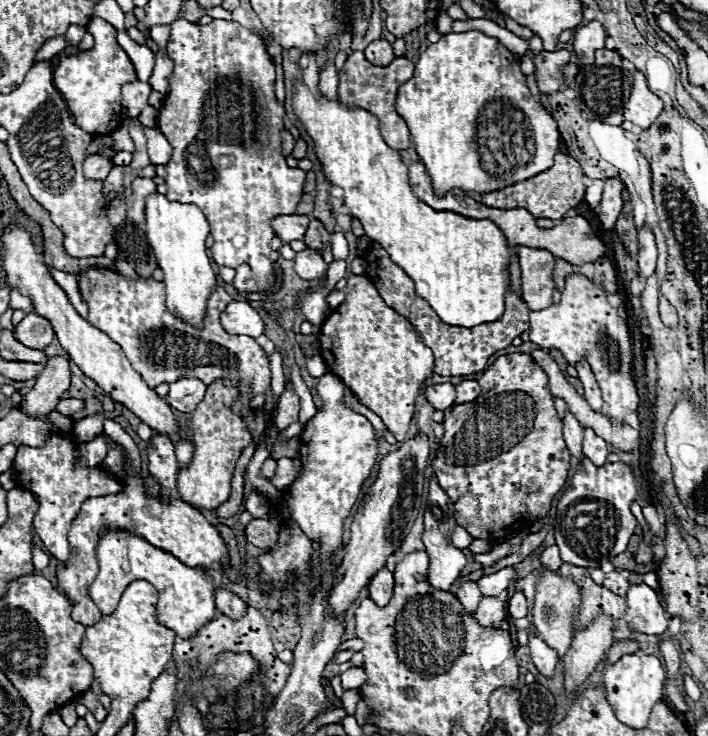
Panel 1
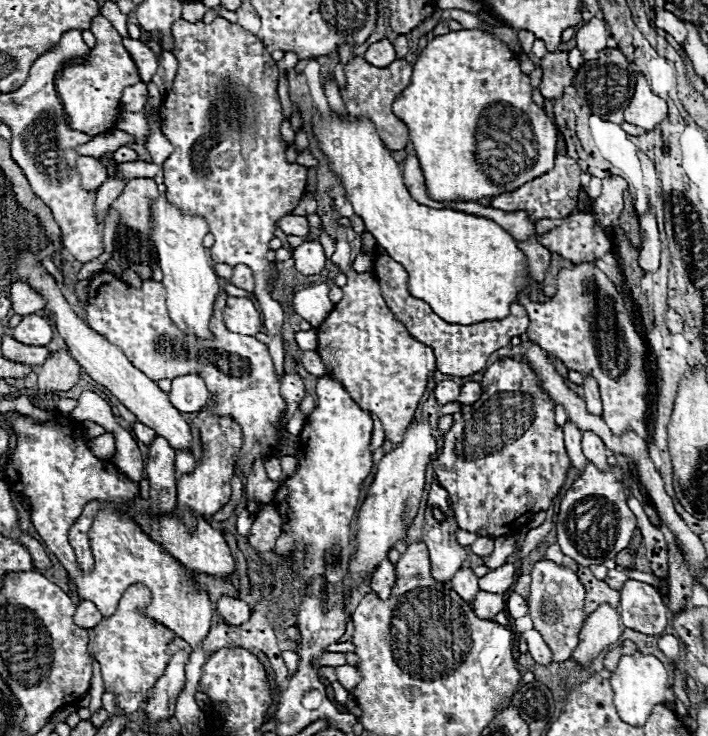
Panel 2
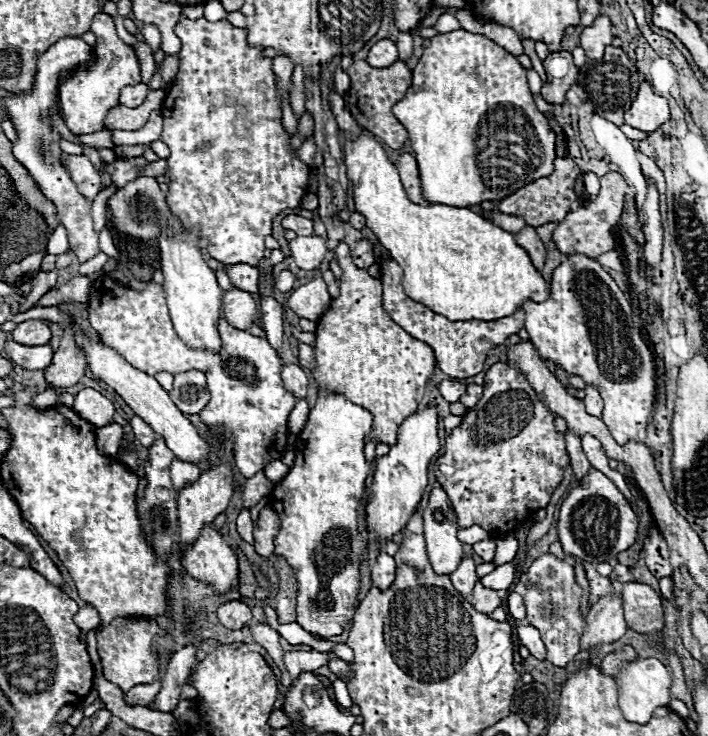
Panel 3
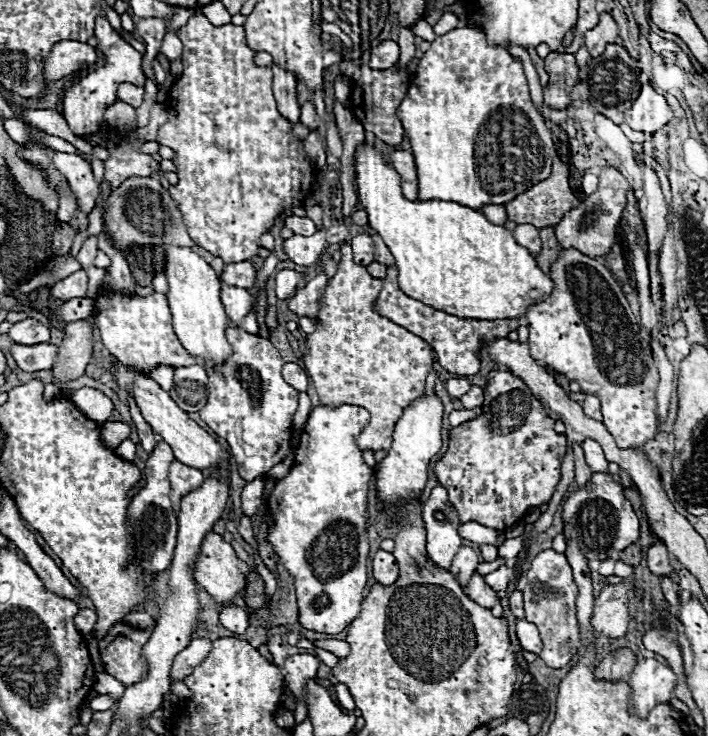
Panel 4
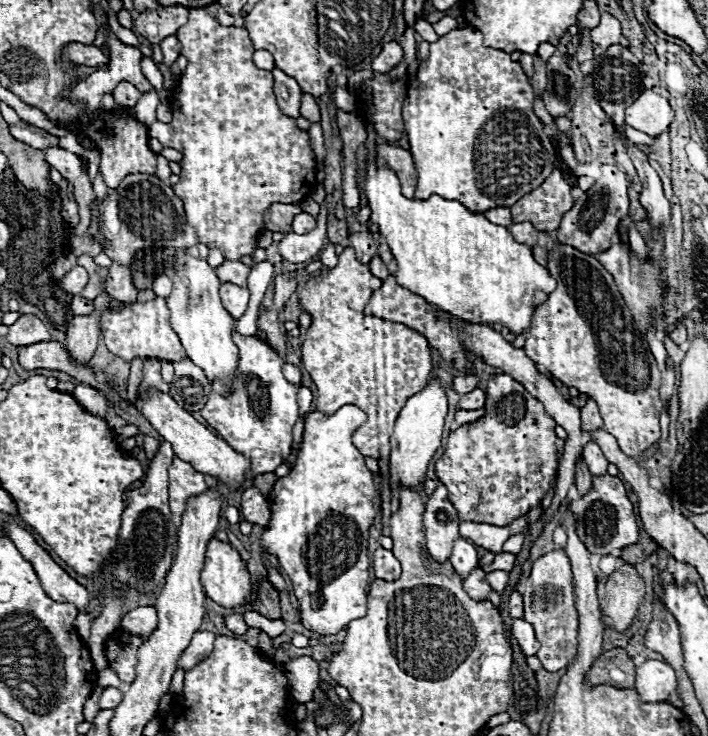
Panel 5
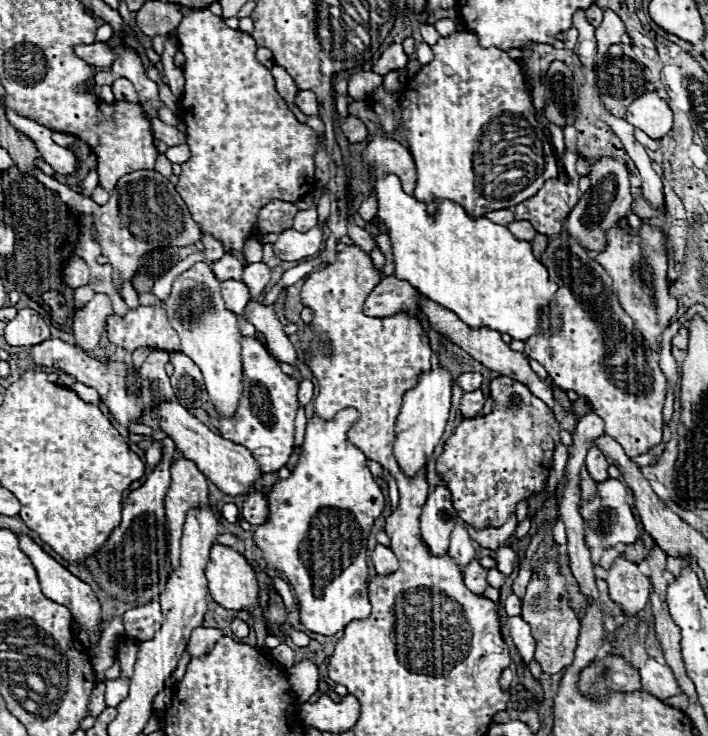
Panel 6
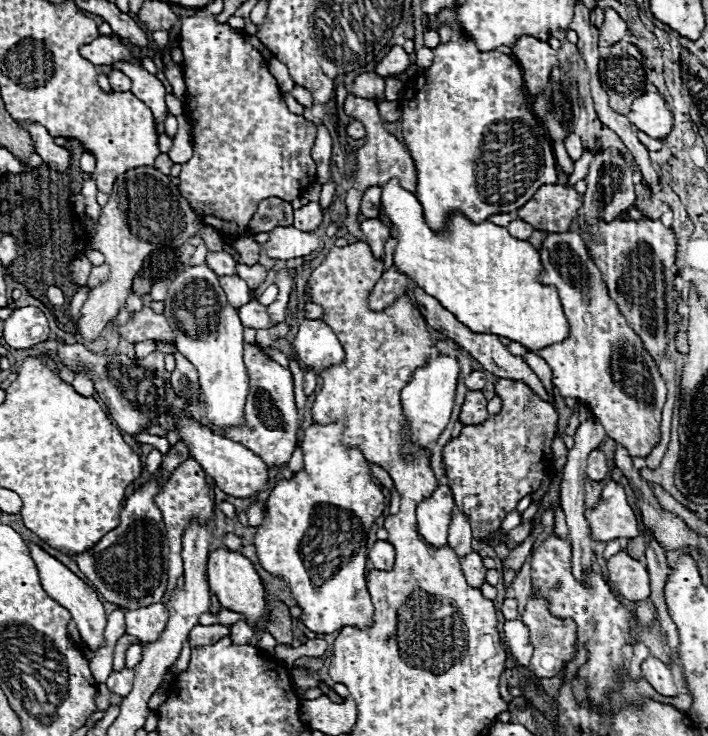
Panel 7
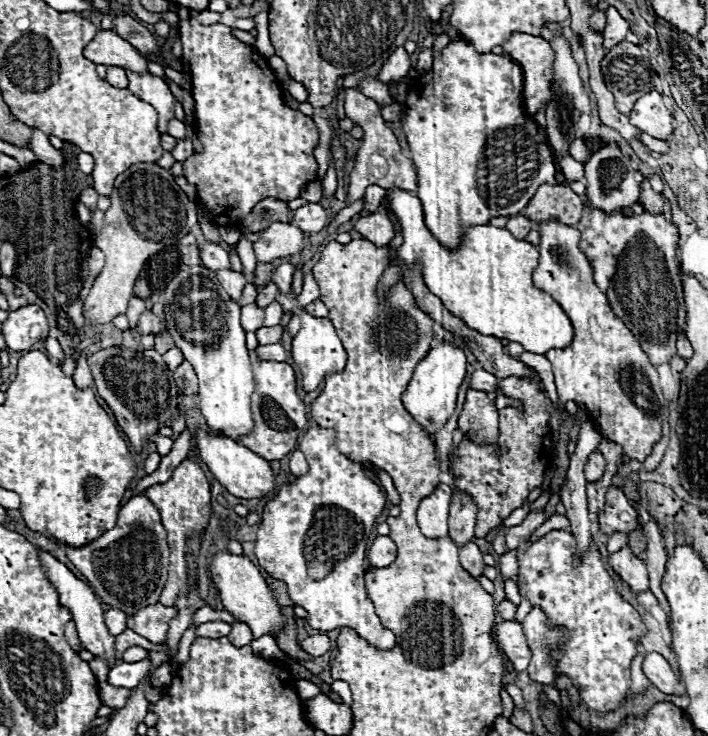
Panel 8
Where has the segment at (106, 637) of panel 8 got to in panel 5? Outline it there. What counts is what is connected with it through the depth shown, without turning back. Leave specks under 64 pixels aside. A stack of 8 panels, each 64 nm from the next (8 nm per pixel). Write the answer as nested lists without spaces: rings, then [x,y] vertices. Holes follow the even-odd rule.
[[[8,520],[4,524],[4,532],[6,536],[16,544],[16,548],[22,552],[22,556],[32,564],[32,568],[36,570],[42,588],[46,590],[46,594],[50,594],[50,598],[58,600],[58,602],[72,602],[74,606],[78,606],[80,612],[86,612],[86,606],[90,602],[90,592],[80,586],[76,580],[72,580],[34,540],[34,536],[30,532],[26,532],[24,528],[20,528],[16,522]]]

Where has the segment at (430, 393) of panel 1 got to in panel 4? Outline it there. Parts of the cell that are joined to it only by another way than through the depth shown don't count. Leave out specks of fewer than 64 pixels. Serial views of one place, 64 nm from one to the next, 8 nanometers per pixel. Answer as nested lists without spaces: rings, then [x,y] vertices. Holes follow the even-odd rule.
[[[450,378],[450,380],[446,380],[446,384],[444,384],[446,392],[448,392],[450,398],[454,398],[454,400],[462,398],[462,396],[470,390],[470,386],[472,386],[472,384],[470,384],[466,378]]]

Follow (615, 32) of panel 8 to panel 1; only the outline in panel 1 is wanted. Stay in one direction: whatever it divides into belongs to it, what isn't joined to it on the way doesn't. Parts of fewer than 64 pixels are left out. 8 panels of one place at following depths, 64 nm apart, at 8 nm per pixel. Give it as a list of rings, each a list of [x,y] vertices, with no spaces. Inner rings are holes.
[[[592,20],[586,26],[576,30],[576,34],[572,38],[574,54],[582,60],[582,64],[592,64],[594,52],[598,48],[604,48],[604,40],[606,40],[606,34],[604,34],[602,24],[598,20]]]

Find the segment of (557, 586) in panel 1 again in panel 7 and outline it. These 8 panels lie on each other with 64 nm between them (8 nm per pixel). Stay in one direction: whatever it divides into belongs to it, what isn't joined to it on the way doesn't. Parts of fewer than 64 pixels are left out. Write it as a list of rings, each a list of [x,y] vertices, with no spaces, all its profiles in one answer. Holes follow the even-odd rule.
[[[530,594],[526,610],[522,614],[522,622],[526,622],[526,626],[530,628],[530,640],[534,646],[534,656],[530,662],[530,670],[534,676],[538,678],[552,678],[556,674],[562,672],[562,668],[566,666],[566,662],[570,662],[574,658],[576,652],[576,624],[570,618],[556,618],[552,616],[552,612],[548,610],[548,600],[542,596],[534,596]]]

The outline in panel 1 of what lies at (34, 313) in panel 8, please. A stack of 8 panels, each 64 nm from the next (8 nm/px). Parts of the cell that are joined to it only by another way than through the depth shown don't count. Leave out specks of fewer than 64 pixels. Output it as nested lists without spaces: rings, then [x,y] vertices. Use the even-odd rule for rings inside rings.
[[[28,314],[14,330],[14,336],[18,338],[18,342],[22,342],[28,348],[34,350],[44,350],[52,338],[54,338],[54,330],[50,326],[50,322],[38,314]]]

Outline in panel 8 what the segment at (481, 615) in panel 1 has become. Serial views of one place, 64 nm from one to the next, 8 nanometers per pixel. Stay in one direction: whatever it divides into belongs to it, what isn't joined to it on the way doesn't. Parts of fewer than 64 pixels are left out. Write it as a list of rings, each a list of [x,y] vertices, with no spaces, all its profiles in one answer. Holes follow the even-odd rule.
[[[476,544],[464,546],[460,550],[460,564],[474,580],[478,580],[484,574],[484,566],[486,566],[484,560],[482,560],[482,552],[480,552],[480,548]]]

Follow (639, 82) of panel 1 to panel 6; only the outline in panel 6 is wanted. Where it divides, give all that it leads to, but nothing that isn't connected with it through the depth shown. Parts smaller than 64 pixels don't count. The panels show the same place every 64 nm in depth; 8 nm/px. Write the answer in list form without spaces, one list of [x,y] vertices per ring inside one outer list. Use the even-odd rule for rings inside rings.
[[[646,92],[628,106],[626,122],[656,140],[670,132],[672,110],[668,108],[668,102],[662,100],[656,92]]]

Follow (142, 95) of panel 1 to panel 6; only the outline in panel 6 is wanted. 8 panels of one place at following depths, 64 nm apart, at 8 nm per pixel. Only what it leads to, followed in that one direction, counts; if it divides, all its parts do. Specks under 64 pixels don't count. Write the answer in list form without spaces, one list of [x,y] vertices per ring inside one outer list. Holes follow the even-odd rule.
[[[120,78],[118,82],[114,82],[114,84],[112,84],[112,92],[114,92],[116,100],[138,102],[138,94],[136,94],[136,90],[134,90],[132,82],[130,82],[130,80],[126,80],[126,78]]]

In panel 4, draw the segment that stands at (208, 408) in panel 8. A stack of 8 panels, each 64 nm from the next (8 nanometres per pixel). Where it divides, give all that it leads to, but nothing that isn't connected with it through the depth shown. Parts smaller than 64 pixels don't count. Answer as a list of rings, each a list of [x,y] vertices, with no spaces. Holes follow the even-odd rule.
[[[164,246],[166,250],[166,278],[168,278],[168,304],[172,310],[172,322],[182,346],[194,356],[202,356],[208,362],[224,362],[230,356],[230,344],[226,342],[226,312],[220,302],[220,280],[214,270],[192,248]]]

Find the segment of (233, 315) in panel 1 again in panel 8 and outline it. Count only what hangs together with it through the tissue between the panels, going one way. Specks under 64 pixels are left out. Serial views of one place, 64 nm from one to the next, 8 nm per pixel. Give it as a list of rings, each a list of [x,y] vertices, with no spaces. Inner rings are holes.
[[[218,270],[216,276],[218,276],[218,282],[224,286],[224,290],[230,294],[230,298],[234,302],[238,302],[242,296],[242,290],[246,286],[246,278],[234,270]]]

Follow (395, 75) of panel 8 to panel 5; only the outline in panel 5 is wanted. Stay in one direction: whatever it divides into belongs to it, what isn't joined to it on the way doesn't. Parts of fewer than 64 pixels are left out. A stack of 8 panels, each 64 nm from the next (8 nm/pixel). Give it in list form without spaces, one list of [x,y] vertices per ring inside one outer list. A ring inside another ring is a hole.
[[[388,42],[382,46],[382,52],[374,56],[372,60],[372,70],[374,72],[390,72],[402,62],[402,46],[398,42]]]

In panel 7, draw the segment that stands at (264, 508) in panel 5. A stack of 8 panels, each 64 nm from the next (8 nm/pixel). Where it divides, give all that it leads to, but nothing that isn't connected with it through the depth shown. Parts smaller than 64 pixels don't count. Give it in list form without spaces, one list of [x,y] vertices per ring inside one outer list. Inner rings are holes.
[[[254,502],[254,504],[246,510],[246,516],[248,516],[248,524],[250,524],[250,526],[260,526],[262,520],[264,520],[264,504],[262,504],[262,502]]]

